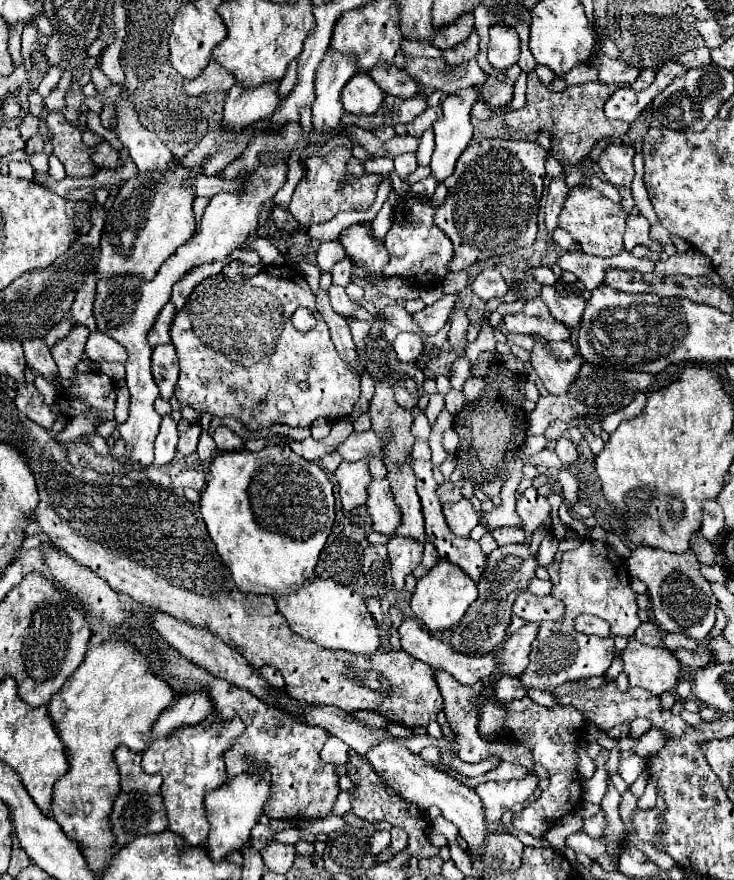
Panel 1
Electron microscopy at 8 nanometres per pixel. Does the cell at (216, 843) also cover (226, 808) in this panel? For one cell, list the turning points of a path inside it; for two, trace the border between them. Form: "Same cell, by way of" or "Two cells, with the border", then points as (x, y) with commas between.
Same cell, by way of (220, 825)

